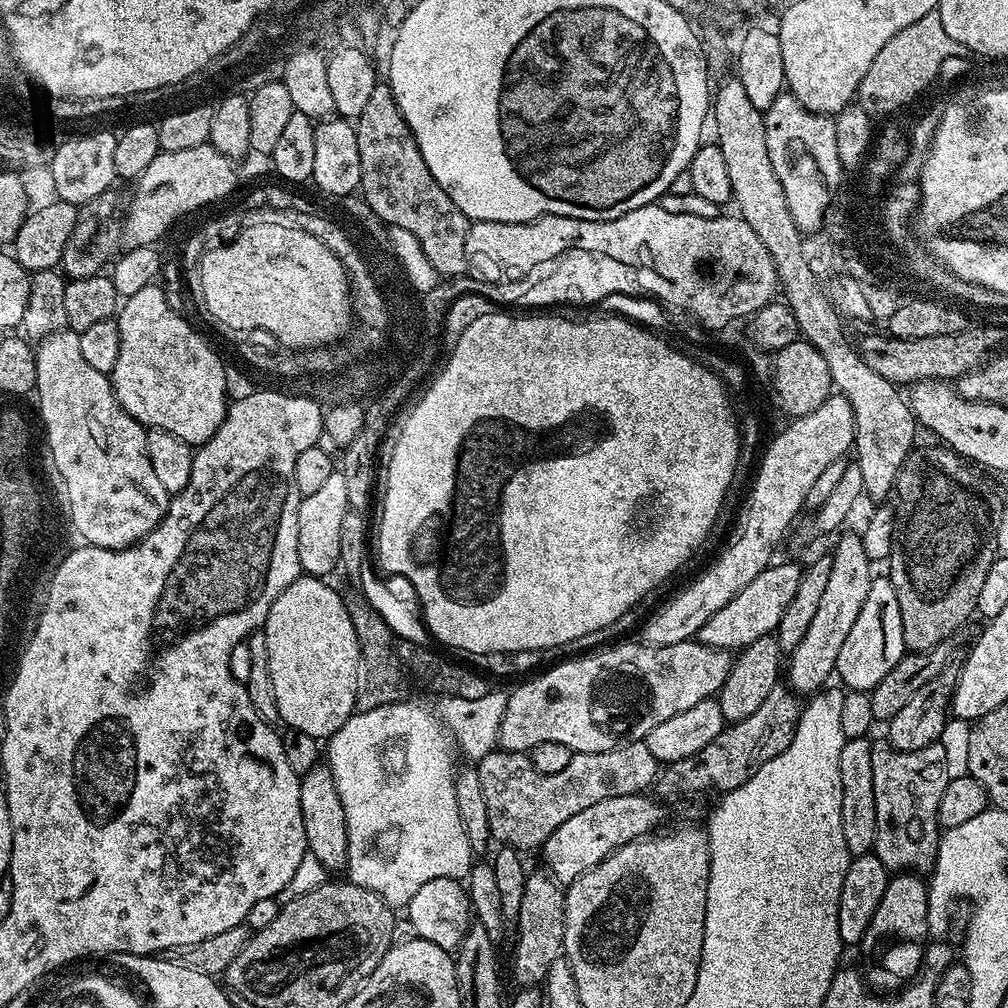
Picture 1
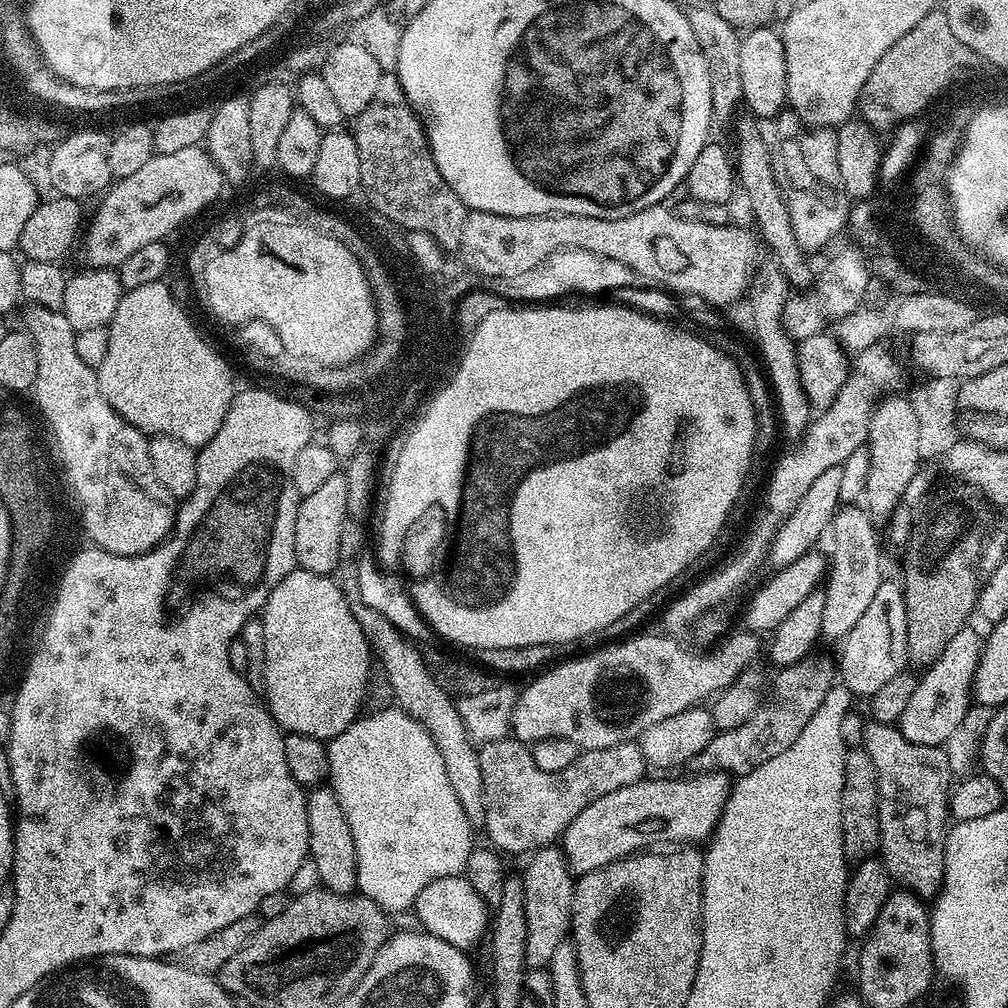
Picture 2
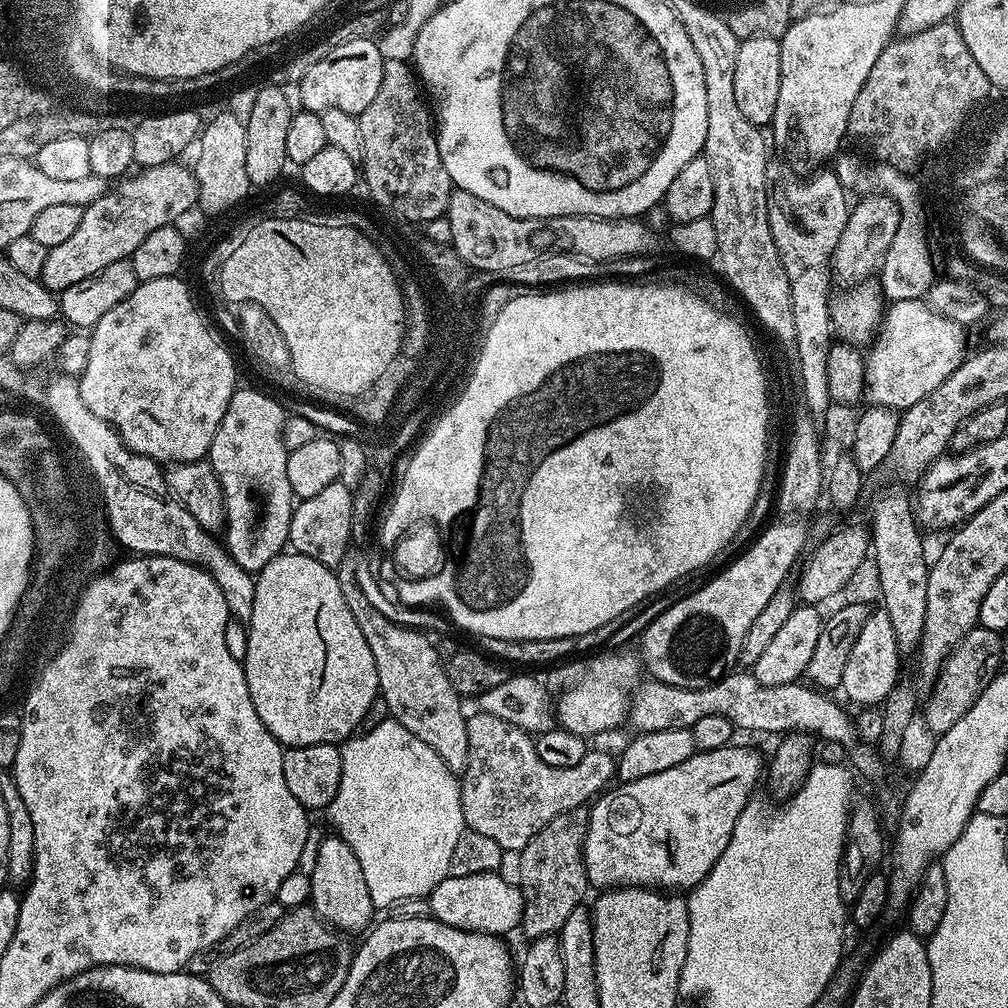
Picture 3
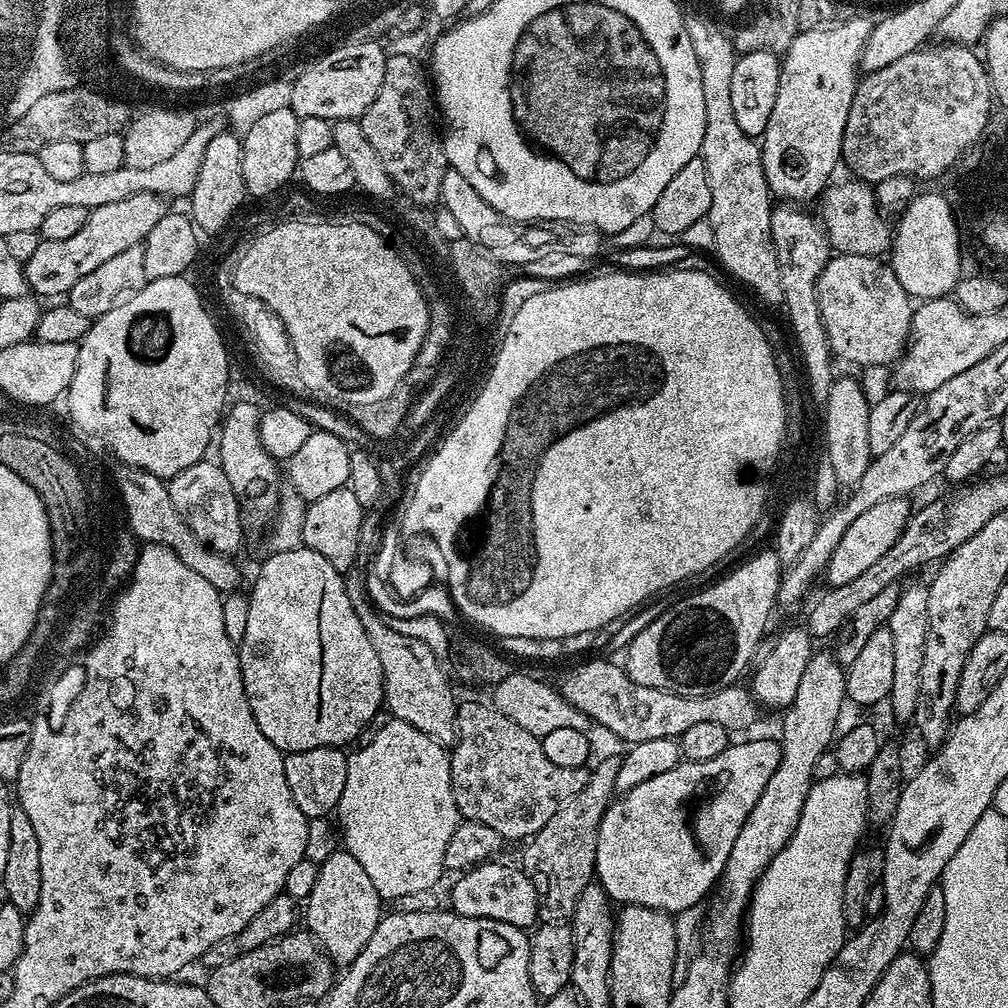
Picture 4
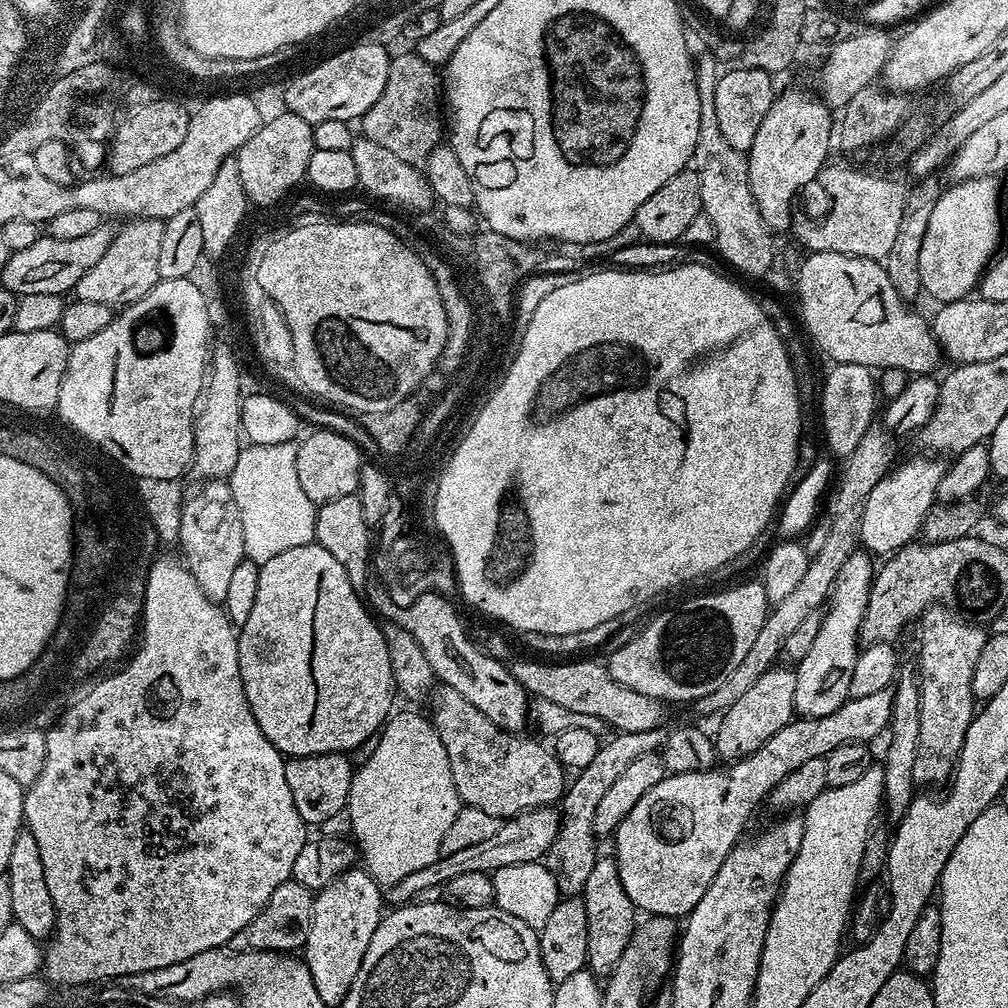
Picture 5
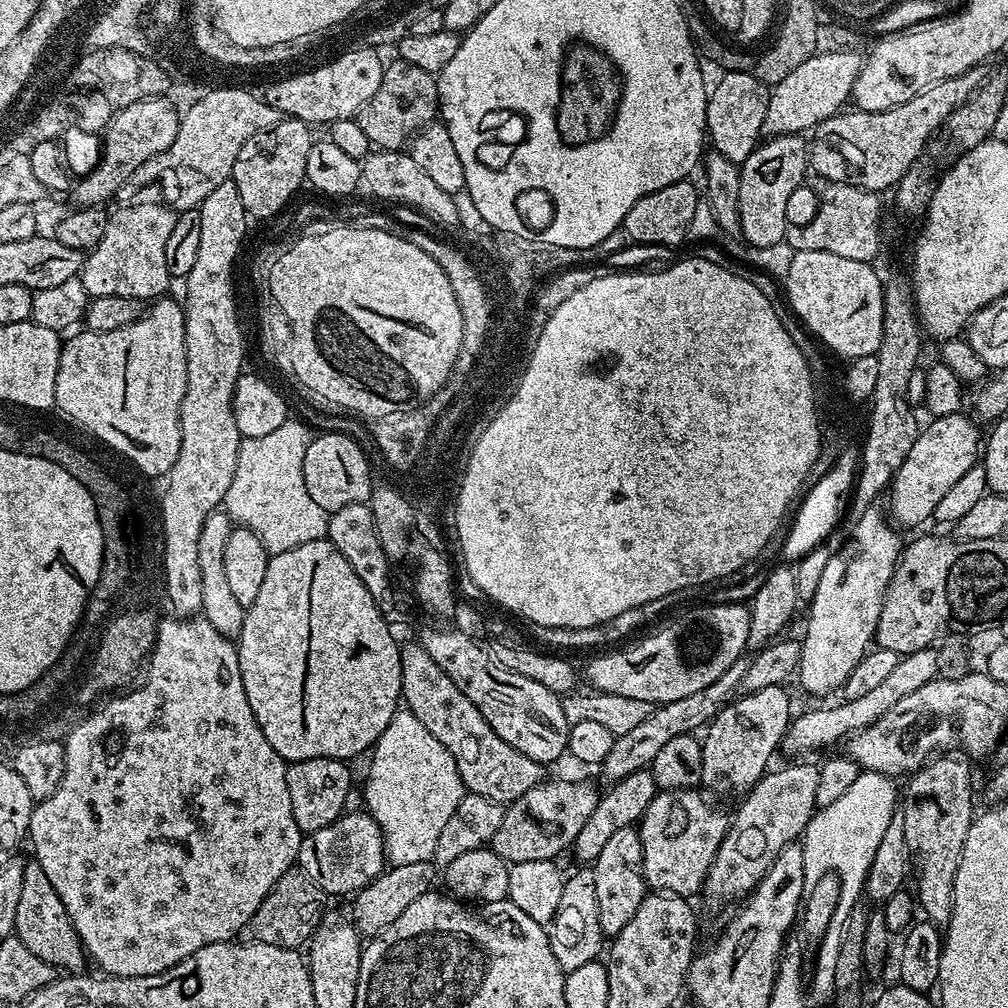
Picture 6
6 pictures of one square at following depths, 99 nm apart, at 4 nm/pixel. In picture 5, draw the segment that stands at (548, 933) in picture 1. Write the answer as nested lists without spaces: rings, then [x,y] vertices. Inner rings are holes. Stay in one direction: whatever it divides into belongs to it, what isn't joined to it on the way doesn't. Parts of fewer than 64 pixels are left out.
[[[660,728],[642,730],[641,732],[616,732],[613,740],[605,739],[601,743],[598,754],[590,761],[590,766],[579,769],[576,776],[571,777],[562,797],[562,815],[560,829],[550,846],[546,863],[550,874],[554,874],[554,882],[558,886],[561,897],[576,898],[583,893],[586,878],[590,878],[590,870],[594,870],[594,862],[598,859],[596,843],[598,837],[594,830],[594,814],[598,811],[598,802],[606,795],[606,790],[626,771],[630,762],[642,758],[642,754],[657,751],[663,745],[665,733]]]

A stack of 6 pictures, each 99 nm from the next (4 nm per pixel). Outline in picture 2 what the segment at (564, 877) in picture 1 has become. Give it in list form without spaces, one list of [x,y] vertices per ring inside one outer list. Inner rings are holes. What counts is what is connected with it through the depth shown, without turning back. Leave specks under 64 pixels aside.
[[[707,770],[708,772],[700,772],[697,776],[680,776],[677,780],[651,780],[645,778],[639,780],[636,784],[627,784],[624,788],[614,790],[614,794],[606,794],[606,798],[598,798],[598,802],[590,802],[590,806],[586,806],[586,810],[582,810],[582,814],[578,814],[578,818],[574,818],[574,822],[570,822],[570,826],[566,829],[562,837],[562,851],[564,857],[568,859],[568,866],[573,873],[583,874],[585,872],[593,872],[599,868],[605,868],[607,864],[613,864],[616,860],[624,860],[628,856],[644,854],[649,851],[651,844],[674,844],[670,846],[694,846],[690,844],[703,845],[715,833],[717,825],[720,822],[720,816],[724,813],[724,807],[728,802],[728,796],[732,793],[732,784],[730,783],[729,773],[721,770]]]

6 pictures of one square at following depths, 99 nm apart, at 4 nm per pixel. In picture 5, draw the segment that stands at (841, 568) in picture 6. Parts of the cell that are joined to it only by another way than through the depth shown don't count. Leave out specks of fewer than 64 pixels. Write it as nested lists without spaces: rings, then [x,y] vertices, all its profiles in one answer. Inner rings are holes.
[[[864,550],[852,552],[850,558],[846,558],[842,570],[838,570],[832,595],[827,601],[818,638],[814,638],[814,646],[810,646],[806,658],[795,665],[794,706],[801,717],[822,718],[834,714],[834,710],[841,708],[850,698],[850,674],[854,674],[854,662],[861,643],[860,627],[874,579],[874,564],[872,568],[871,559],[873,557]]]

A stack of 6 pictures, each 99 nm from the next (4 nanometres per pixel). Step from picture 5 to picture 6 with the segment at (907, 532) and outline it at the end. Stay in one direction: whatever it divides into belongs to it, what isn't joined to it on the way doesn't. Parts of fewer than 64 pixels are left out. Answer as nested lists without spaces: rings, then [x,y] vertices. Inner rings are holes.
[[[959,411],[937,416],[929,419],[928,425],[925,423],[921,427],[914,446],[893,477],[886,496],[887,511],[897,525],[905,524],[908,528],[916,528],[919,524],[929,523],[934,514],[934,506],[938,506],[938,501],[950,491],[950,486],[954,486],[954,482],[958,482],[962,474],[966,474],[966,470],[973,468],[981,459],[981,425],[971,415],[964,415],[963,411]]]

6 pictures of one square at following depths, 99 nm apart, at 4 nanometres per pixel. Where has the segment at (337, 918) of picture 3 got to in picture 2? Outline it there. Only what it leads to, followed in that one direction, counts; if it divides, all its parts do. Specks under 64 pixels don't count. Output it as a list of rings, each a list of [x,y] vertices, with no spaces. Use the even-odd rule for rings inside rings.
[[[318,786],[307,793],[308,801],[308,854],[318,866],[320,884],[335,896],[350,897],[357,891],[358,862],[350,826],[340,809],[338,798],[331,787]]]

